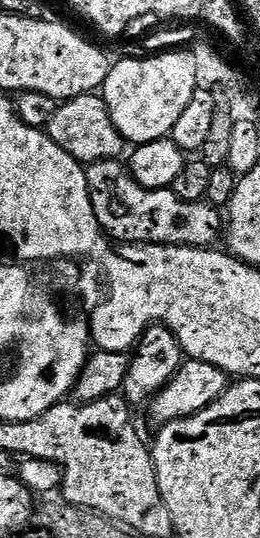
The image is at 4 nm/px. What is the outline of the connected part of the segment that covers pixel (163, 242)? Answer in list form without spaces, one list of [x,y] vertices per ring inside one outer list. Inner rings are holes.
[[[121,161],[92,162],[85,167],[86,195],[90,198],[92,212],[98,225],[115,243],[133,244],[136,246],[196,246],[210,248],[219,241],[220,231],[224,226],[224,218],[213,205],[205,201],[185,202],[178,199],[170,188],[165,190],[145,190],[134,179],[124,173]]]

